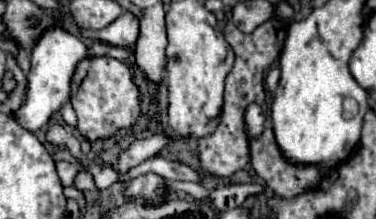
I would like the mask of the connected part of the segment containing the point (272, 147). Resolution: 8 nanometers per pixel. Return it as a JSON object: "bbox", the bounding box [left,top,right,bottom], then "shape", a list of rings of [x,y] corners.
{"bbox":[251,120,319,198],"shape":[[[267,120],[263,134],[251,142],[251,164],[267,186],[281,198],[299,196],[319,184],[319,164],[291,164],[285,160]]]}

